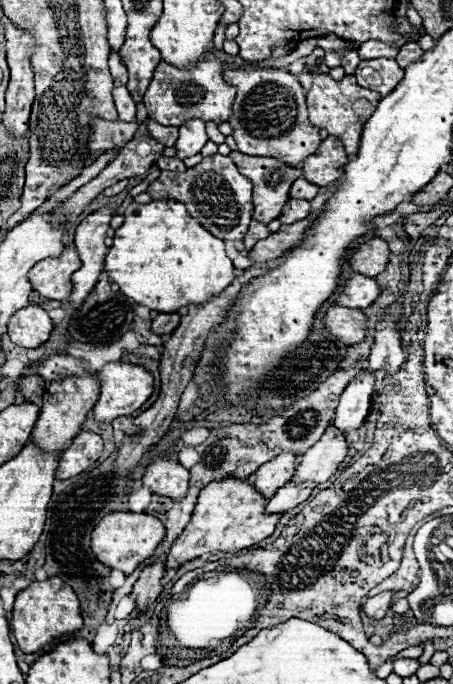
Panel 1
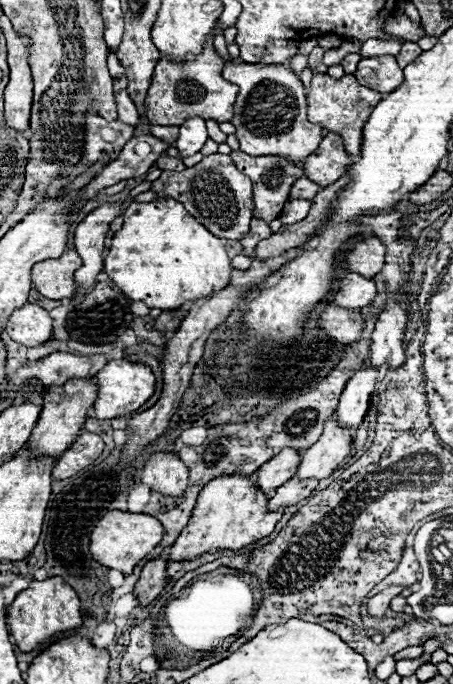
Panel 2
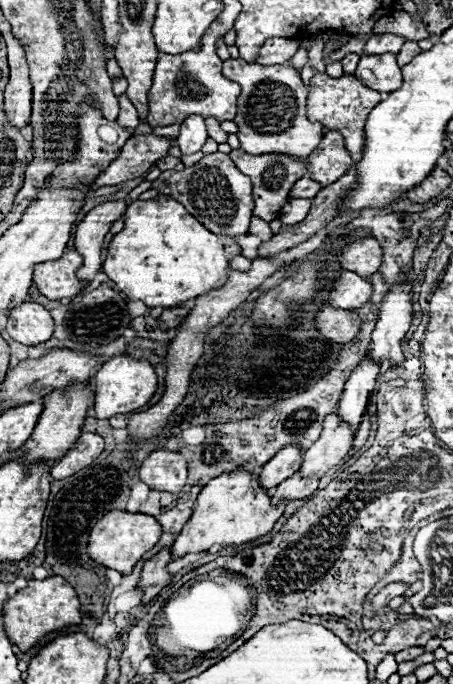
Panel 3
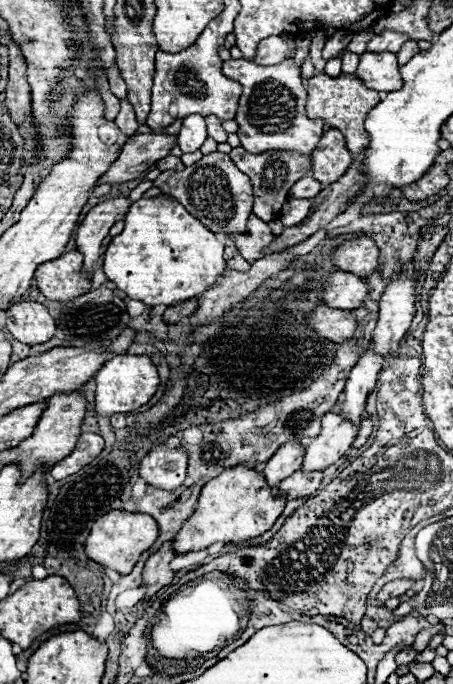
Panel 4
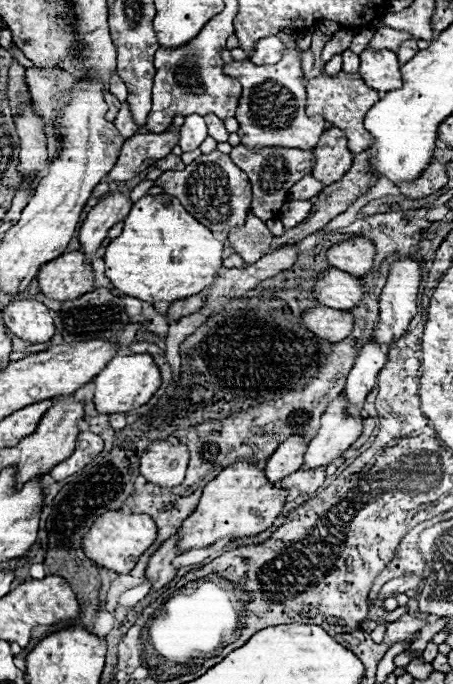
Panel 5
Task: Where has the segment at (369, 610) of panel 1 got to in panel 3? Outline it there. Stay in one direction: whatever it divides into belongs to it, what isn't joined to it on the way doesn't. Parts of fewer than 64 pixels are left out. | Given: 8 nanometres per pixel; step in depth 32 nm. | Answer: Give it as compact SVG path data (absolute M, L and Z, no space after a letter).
M388 584L386 588L382 588L382 590L372 598L372 610L374 610L376 614L380 614L382 610L386 610L388 602L390 602L394 596L402 596L406 590L408 590L408 584Z

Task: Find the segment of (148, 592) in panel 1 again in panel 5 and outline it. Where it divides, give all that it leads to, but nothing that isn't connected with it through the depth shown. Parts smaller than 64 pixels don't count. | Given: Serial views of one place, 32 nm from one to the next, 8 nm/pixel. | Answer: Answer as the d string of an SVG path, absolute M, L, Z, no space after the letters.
M172 536L170 540L166 540L148 560L146 566L146 580L152 584L150 592L160 590L162 586L166 586L168 582L172 582L172 578L176 576L176 570L172 568L172 560L180 554L180 550L176 548L178 536Z

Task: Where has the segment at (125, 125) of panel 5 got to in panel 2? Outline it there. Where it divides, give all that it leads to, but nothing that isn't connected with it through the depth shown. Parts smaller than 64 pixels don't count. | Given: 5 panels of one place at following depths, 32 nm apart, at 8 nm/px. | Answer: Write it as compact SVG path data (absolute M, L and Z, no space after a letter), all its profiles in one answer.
M126 90L116 92L116 104L118 104L118 120L124 124L138 124L138 112L134 102L130 100Z

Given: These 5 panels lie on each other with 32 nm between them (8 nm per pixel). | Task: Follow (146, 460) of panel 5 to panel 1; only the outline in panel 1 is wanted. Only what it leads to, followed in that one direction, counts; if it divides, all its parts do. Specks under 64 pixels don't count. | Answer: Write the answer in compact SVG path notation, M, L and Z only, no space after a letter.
M156 458L148 464L146 474L142 476L142 484L148 486L150 492L172 500L182 500L186 496L188 480L190 472L170 458Z

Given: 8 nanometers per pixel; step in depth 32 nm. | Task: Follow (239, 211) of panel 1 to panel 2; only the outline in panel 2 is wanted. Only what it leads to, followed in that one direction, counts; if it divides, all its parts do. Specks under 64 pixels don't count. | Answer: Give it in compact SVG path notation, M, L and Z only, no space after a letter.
M216 152L210 156L204 156L200 164L186 168L184 172L164 170L162 176L156 182L152 182L150 190L156 192L158 198L168 196L182 202L186 210L218 238L240 240L240 236L248 232L252 210L254 210L252 182L248 180L248 176L238 172L234 162L226 154Z

